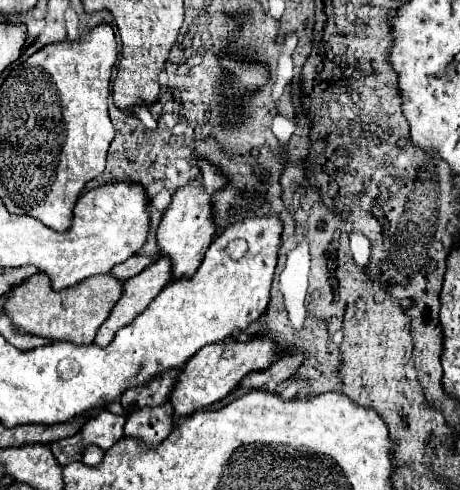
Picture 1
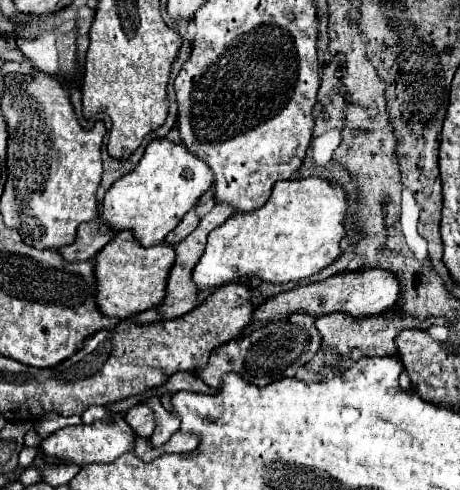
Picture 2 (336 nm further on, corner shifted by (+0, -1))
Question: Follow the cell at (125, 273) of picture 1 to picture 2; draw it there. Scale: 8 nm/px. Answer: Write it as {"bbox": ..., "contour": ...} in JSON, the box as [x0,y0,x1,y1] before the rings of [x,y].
{"bbox":[165,207,199,245],"contour":[[[193,207],[193,209],[181,219],[181,223],[165,237],[165,243],[167,243],[167,245],[177,245],[183,237],[187,237],[187,235],[197,227],[197,223],[199,223],[199,217],[197,217],[197,209]]]}

